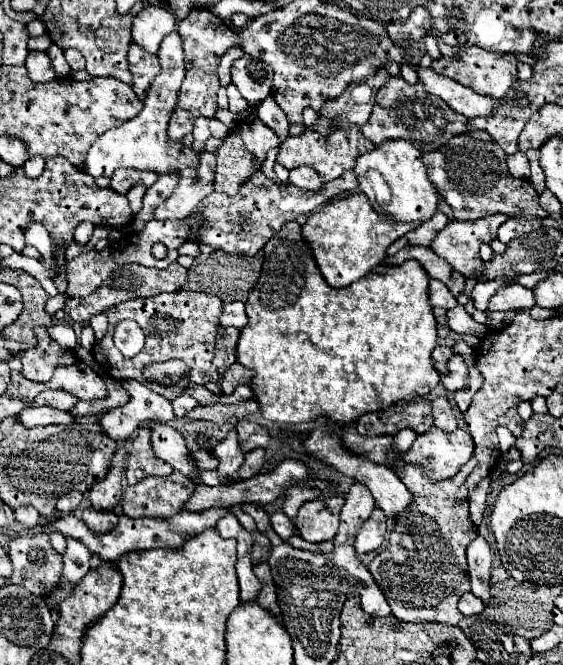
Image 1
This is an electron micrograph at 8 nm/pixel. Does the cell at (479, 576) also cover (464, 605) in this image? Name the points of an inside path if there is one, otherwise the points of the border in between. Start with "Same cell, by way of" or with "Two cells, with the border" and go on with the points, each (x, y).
Two cells, with the border (470, 591), (472, 592), (472, 594), (474, 594), (474, 596), (483, 599), (483, 602), (486, 602), (487, 604)

